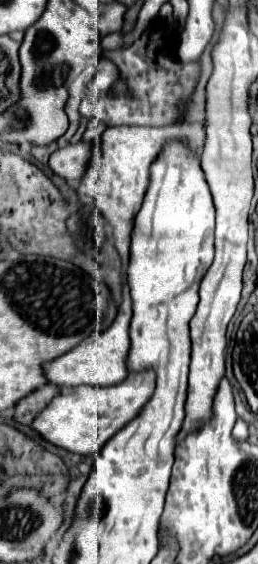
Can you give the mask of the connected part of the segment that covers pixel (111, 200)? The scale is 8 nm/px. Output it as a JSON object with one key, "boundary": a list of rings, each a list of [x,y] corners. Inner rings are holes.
{"boundary":[[[189,122],[189,124],[171,124],[161,128],[147,128],[147,126],[111,126],[103,132],[101,146],[103,156],[101,160],[93,160],[81,186],[77,188],[79,194],[87,194],[95,206],[103,212],[105,218],[113,224],[115,246],[123,258],[123,266],[127,266],[129,258],[129,234],[135,222],[135,214],[141,208],[147,184],[149,184],[149,164],[157,158],[161,146],[171,138],[187,138],[197,148],[203,146],[203,122]]]}

